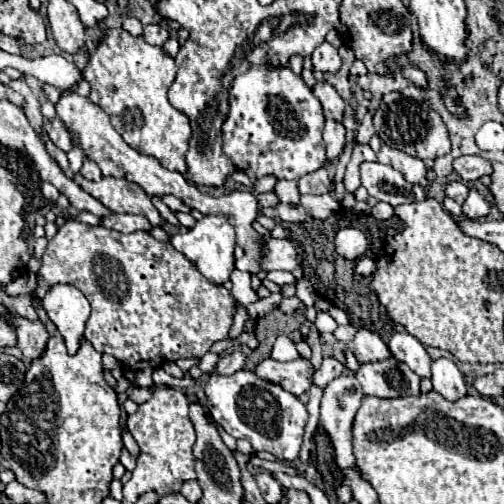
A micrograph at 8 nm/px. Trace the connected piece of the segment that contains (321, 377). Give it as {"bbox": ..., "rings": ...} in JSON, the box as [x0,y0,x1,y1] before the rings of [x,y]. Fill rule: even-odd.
{"bbox":[314,357,346,387],"rings":[[[324,357],[320,369],[314,373],[314,383],[320,385],[320,387],[326,387],[334,377],[342,375],[346,371],[346,365],[340,363],[336,357]]]}

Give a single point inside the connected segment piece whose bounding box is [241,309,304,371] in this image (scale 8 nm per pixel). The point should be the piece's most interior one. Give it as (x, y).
(276, 323)

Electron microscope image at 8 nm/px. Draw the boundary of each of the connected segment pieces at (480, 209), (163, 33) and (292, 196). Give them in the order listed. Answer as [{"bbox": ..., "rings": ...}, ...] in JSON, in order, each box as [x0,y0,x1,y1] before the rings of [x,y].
[{"bbox":[462,187,490,219],"rings":[[[470,187],[470,195],[462,205],[462,211],[470,219],[484,219],[490,213],[490,203],[486,201],[484,195],[478,193],[476,187]]]},{"bbox":[144,25,170,45],"rings":[[[146,25],[144,27],[144,39],[150,43],[150,45],[164,45],[168,41],[170,33],[164,25]]]},{"bbox":[274,181,300,205],"rings":[[[278,181],[274,187],[274,193],[280,197],[282,203],[292,203],[296,205],[300,201],[300,193],[298,193],[298,181]]]}]

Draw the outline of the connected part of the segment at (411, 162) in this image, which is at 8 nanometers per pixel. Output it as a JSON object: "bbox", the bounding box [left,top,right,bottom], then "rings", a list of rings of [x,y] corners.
{"bbox":[376,145,428,185],"rings":[[[382,145],[376,157],[378,157],[378,163],[392,165],[396,171],[400,171],[406,181],[428,185],[428,169],[422,159],[412,157],[400,149],[392,149],[388,145]]]}

